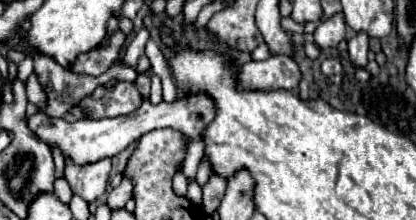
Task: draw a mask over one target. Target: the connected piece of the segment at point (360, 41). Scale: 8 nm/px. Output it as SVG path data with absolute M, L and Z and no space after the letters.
M364 32L356 34L356 36L348 42L348 54L350 54L350 60L352 60L356 66L364 68L364 66L368 64L368 58L366 58L366 54L368 54L368 36L366 36Z

